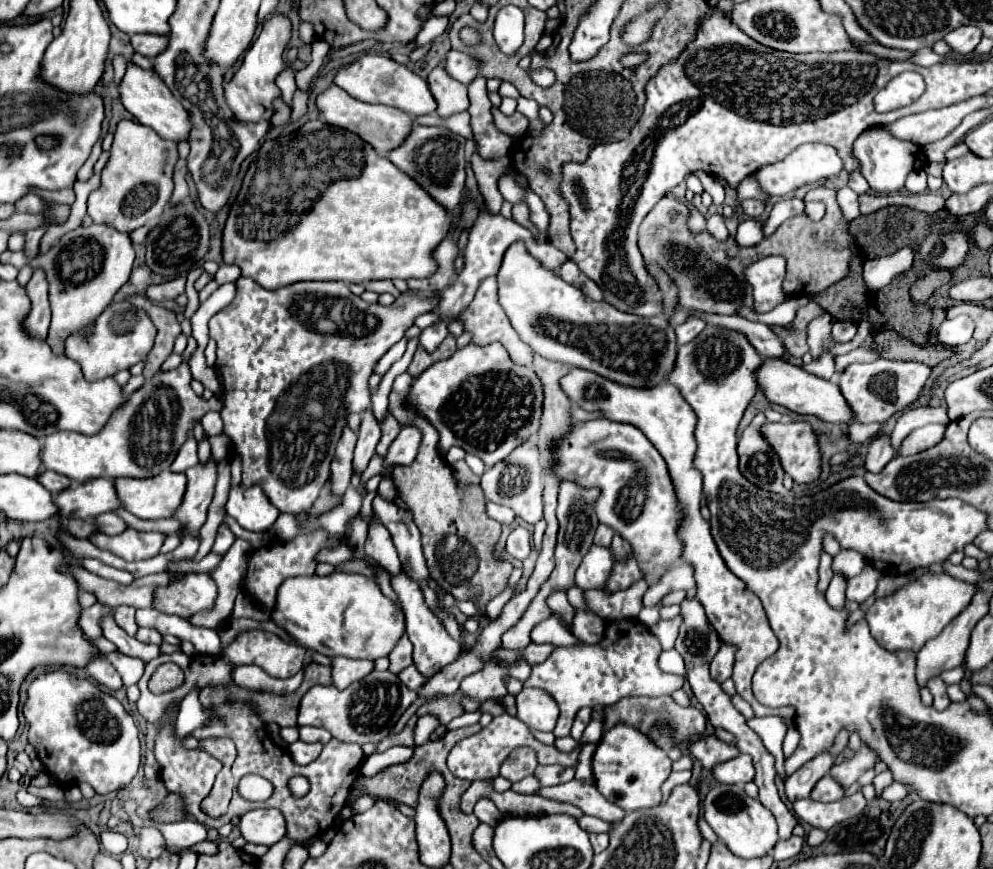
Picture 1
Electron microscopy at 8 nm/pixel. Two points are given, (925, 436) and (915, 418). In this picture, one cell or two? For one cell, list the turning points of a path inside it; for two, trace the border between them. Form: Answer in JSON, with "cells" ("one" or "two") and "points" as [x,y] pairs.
{"cells":"two","points":[[896,453],[899,452],[904,439],[912,431],[929,424],[947,424]]}

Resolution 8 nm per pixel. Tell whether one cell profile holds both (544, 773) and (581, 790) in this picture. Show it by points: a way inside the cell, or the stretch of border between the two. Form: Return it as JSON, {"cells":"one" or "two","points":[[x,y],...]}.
{"cells":"two","points":[[541,786],[551,787],[554,785],[559,785],[574,780],[575,778]]}

